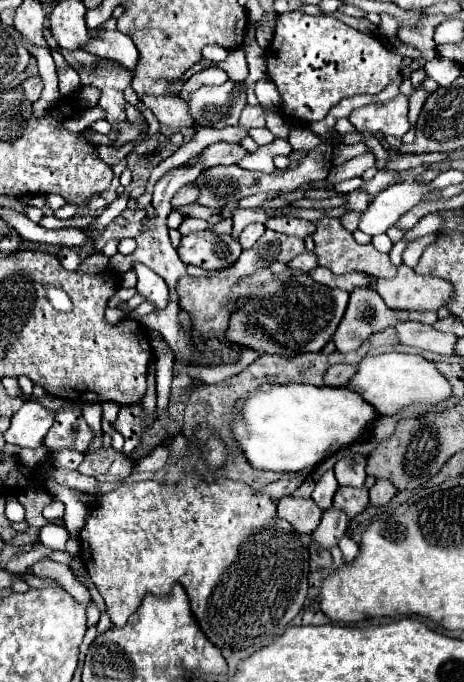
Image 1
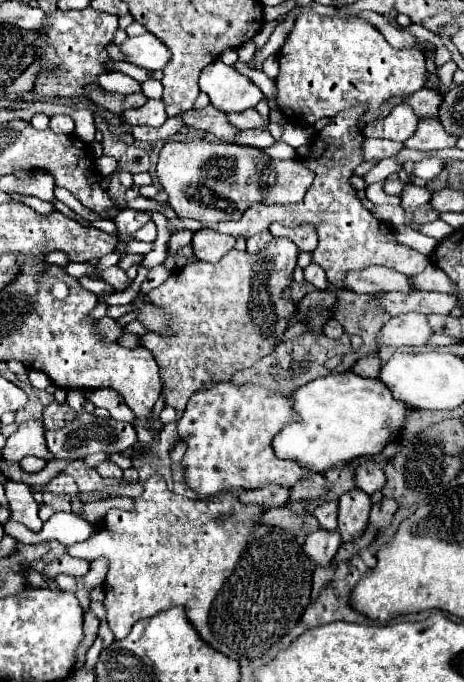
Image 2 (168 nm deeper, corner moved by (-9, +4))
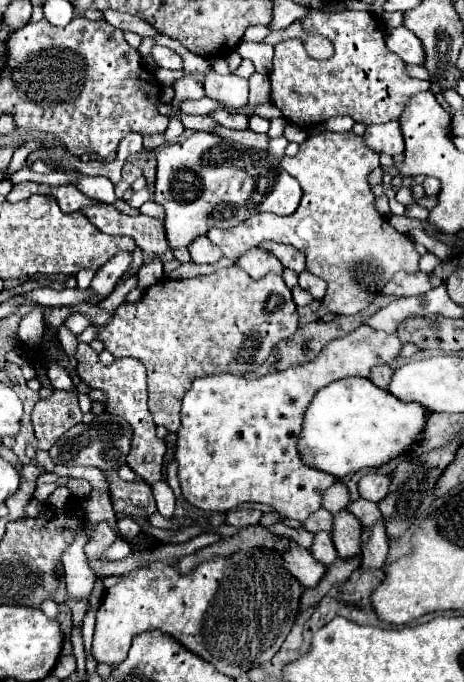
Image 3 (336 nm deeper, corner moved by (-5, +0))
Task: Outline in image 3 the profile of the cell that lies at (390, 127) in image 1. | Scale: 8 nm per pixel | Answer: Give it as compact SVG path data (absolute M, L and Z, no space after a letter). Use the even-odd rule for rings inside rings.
M398 120L368 126L366 134L364 134L364 142L376 152L386 152L390 156L402 154L404 152L404 136L400 130L402 128L400 128Z

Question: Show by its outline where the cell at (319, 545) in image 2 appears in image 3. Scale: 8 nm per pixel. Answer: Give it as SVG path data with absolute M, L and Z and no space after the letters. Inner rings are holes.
M296 540L290 542L290 550L284 552L284 560L286 568L300 580L304 588L314 588L326 572L326 566L318 564L314 556L310 556L310 550L300 546Z

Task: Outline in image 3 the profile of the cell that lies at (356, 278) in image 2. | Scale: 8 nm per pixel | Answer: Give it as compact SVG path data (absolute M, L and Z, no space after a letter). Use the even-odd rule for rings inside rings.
M396 272L392 280L382 288L384 296L420 296L422 292L428 292L430 286L430 276L424 272L418 274L406 274L406 272Z

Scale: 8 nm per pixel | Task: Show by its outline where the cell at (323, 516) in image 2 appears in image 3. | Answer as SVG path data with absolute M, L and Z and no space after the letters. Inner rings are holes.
M320 530L320 532L314 534L314 544L312 544L310 550L312 550L312 554L314 554L320 562L324 562L326 566L332 564L334 558L338 556L338 554L336 554L336 548L334 548L334 544L332 544L330 534L324 532L324 530Z

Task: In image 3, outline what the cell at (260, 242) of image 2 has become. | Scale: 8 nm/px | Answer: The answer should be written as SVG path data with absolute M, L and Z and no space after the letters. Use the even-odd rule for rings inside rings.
M254 246L250 248L250 252L246 252L242 258L238 258L238 266L244 268L254 280L262 278L266 272L276 272L276 274L282 274L284 266L280 264L278 258L270 256L270 252Z

